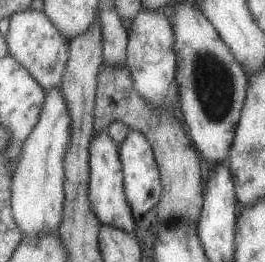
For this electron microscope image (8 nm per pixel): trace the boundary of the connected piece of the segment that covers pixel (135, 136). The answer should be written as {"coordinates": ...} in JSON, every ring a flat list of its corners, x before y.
{"coordinates":[[131,129,118,146,119,157,124,171,124,188,127,201,131,206,134,218,137,220,143,213,160,203,162,196,162,181,152,145,147,138,137,130]]}

